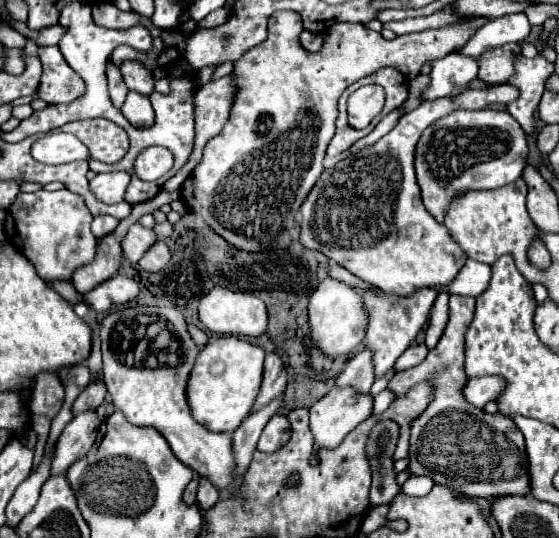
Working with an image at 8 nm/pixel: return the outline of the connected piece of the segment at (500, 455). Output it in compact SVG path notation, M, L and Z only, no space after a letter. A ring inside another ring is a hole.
M450 295L450 317L446 323L446 329L438 341L438 345L426 355L426 359L406 371L398 371L390 383L388 389L394 393L394 397L404 397L406 391L410 391L414 385L428 381L432 385L434 399L428 403L428 407L422 411L420 417L416 417L410 423L410 455L408 455L408 473L410 477L426 475L436 485L448 487L456 495L466 497L498 497L498 495L530 495L528 489L528 473L526 473L526 451L524 451L524 437L514 425L510 417L502 415L488 415L482 409L472 407L462 397L462 381L466 381L464 375L464 333L468 325L474 319L474 297L464 295Z

